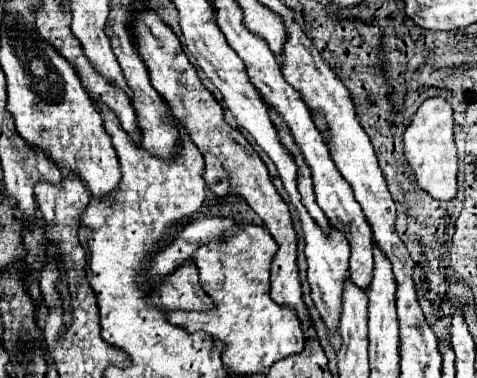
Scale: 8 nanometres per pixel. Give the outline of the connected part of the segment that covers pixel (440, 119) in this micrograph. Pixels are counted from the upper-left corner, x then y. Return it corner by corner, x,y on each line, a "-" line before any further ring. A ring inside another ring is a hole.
428,98
412,116
404,132
404,156
416,174
418,186
436,200
452,200
456,196
456,146
452,138
452,108
442,98

